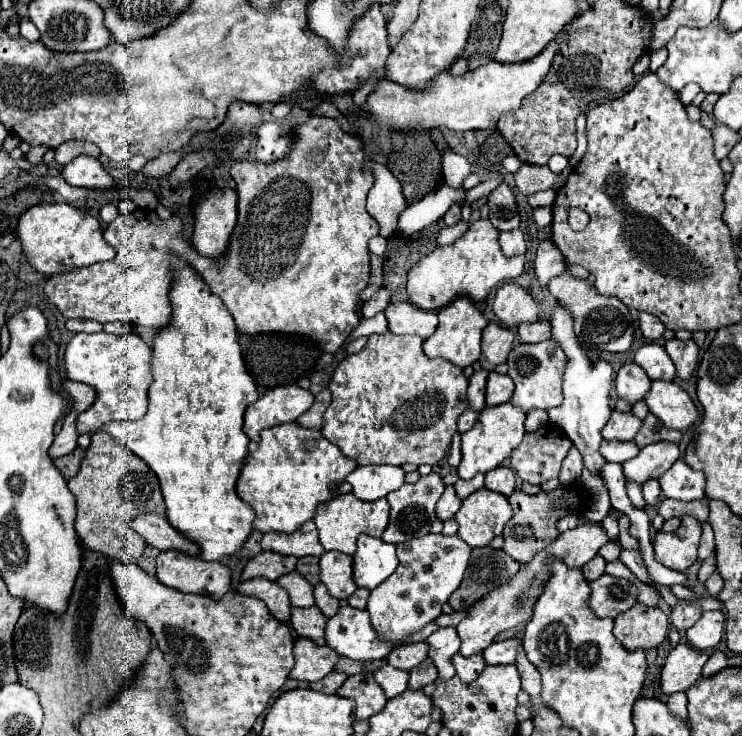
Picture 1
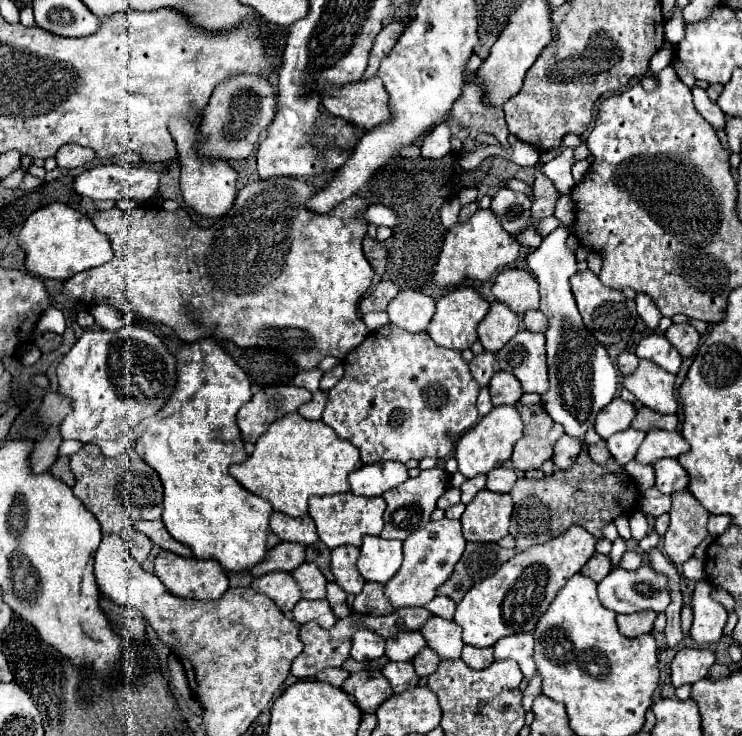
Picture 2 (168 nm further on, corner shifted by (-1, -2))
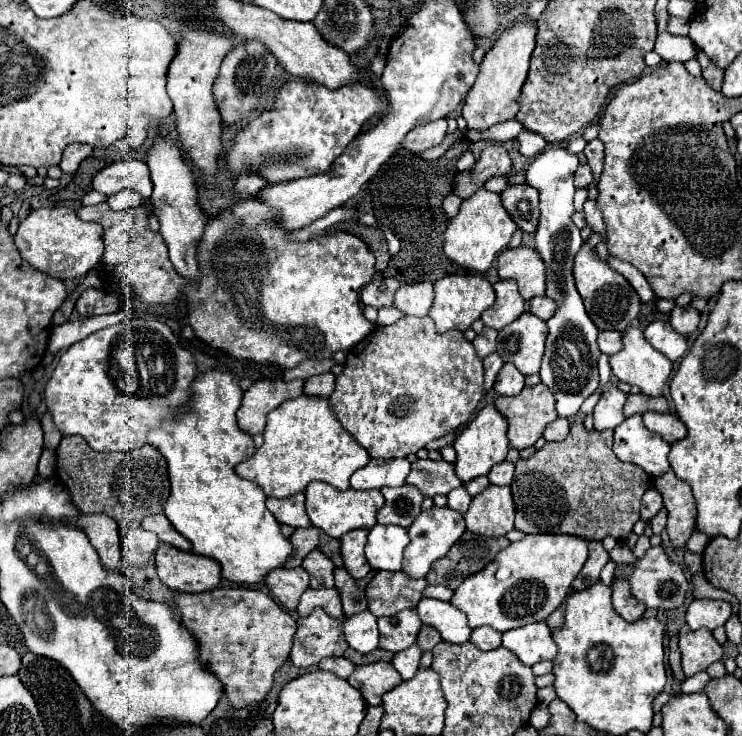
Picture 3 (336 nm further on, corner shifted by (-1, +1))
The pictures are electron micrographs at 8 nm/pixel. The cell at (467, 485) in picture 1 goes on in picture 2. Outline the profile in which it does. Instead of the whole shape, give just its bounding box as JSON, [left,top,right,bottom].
[460,476,486,504]

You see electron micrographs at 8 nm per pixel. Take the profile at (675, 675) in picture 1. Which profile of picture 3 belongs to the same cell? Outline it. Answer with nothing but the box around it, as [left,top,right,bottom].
[680,625,722,677]

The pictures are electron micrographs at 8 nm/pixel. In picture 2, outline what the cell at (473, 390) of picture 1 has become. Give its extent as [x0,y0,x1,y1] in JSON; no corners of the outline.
[470,352,494,388]

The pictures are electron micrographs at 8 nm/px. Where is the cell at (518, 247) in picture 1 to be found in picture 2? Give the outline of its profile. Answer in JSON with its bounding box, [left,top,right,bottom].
[512,216,560,240]

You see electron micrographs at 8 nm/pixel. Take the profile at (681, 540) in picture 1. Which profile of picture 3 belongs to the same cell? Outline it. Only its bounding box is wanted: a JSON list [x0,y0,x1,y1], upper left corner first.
[654,471,696,547]

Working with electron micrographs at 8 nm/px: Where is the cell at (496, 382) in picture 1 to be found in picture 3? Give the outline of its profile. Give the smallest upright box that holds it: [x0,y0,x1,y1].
[494,363,524,395]

